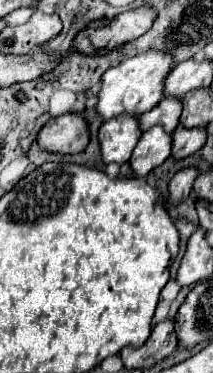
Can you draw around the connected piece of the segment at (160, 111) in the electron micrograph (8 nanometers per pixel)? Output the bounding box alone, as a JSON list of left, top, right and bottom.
[140,96,182,134]

